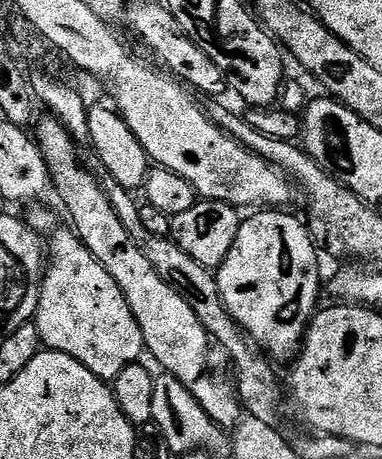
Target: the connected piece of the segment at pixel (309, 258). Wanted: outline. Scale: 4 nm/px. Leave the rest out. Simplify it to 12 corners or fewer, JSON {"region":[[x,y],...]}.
{"region":[[253,213],[216,282],[273,362],[299,353],[321,304],[303,220]]}

